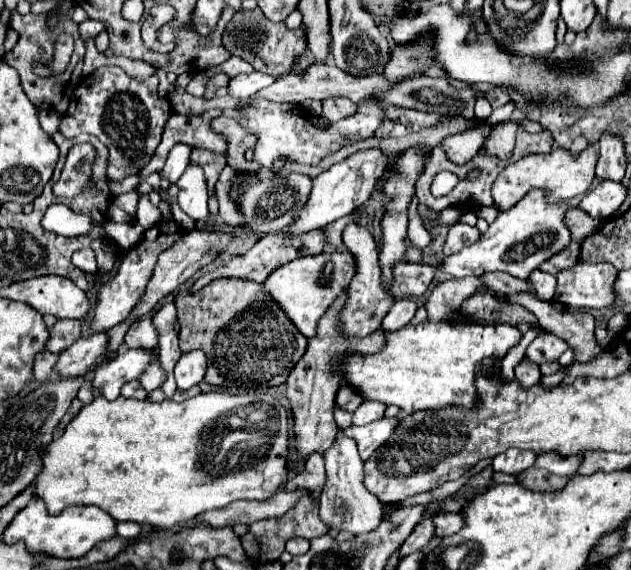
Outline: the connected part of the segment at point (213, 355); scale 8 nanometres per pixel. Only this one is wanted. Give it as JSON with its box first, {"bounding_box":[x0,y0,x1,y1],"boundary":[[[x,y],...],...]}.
{"bounding_box":[174,278,308,390],"boundary":[[[218,278],[204,286],[200,292],[178,292],[174,300],[178,308],[180,324],[180,350],[204,350],[208,354],[206,382],[214,386],[246,390],[246,388],[270,388],[286,382],[292,368],[306,354],[308,338],[296,330],[294,322],[278,308],[272,296],[258,282],[248,282],[244,278]]]}

